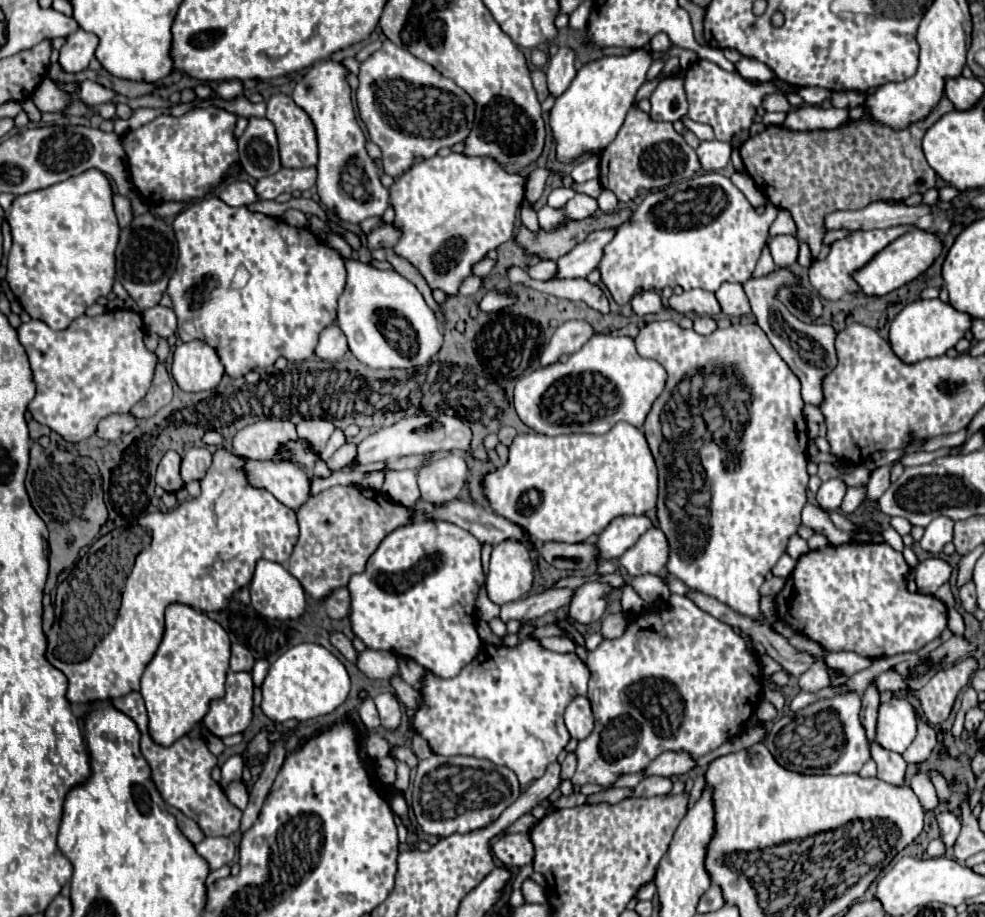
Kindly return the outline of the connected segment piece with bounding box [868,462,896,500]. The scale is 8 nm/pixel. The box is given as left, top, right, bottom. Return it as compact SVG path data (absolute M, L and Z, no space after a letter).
M896 462L892 464L886 464L886 466L880 466L876 468L872 474L870 474L870 480L868 480L868 500L876 500L884 494L884 490L890 486L890 470Z

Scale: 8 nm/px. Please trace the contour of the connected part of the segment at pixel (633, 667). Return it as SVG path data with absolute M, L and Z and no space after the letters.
M670 594L666 606L668 608L652 606L638 616L630 616L622 636L602 640L598 648L588 654L586 662L592 674L588 700L594 710L596 726L588 738L578 742L578 762L572 784L610 786L622 774L644 770L666 750L688 752L692 758L700 758L736 736L756 712L762 684L752 676L760 672L756 654L746 646L752 638L744 638L732 626L698 610L694 602L680 594Z

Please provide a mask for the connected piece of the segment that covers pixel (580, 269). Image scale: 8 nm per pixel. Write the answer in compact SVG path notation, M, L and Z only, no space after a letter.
M606 228L592 232L572 252L558 260L558 278L582 278L588 276L602 260L604 246L614 238L618 228Z

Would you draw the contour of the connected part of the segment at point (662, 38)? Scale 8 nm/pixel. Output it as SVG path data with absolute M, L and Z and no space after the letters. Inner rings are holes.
M661 32L656 34L650 41L651 49L657 52L666 52L670 46L671 42L667 34Z

